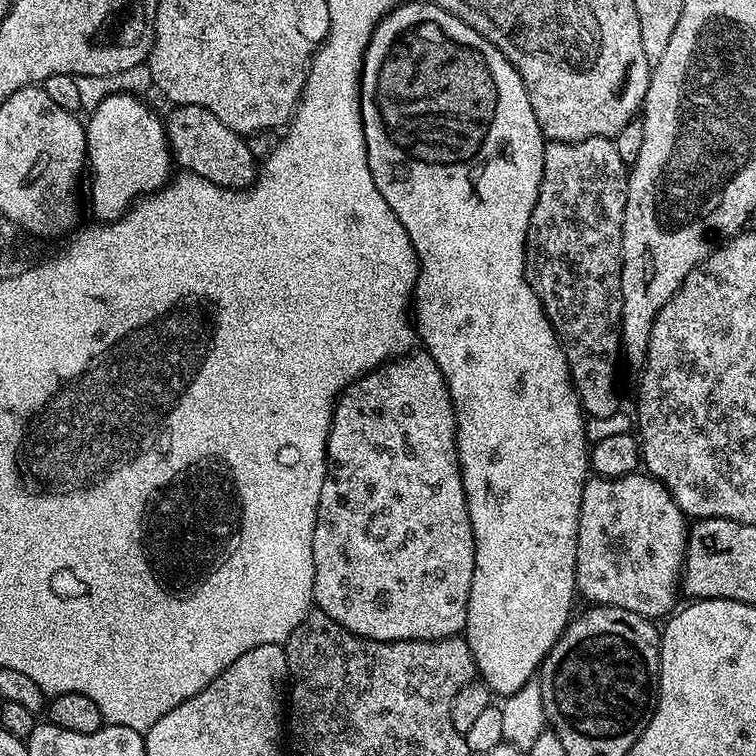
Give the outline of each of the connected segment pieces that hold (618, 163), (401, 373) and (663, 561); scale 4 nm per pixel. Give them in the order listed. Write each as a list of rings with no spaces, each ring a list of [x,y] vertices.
[[[607,136],[586,138],[573,144],[557,140],[545,143],[544,173],[524,243],[524,273],[528,285],[542,302],[560,339],[581,409],[594,419],[608,418],[622,408],[620,392],[616,389],[616,363],[619,365],[622,360],[622,222],[629,171],[629,165],[618,158],[616,145]]]
[[[413,350],[413,351],[411,351],[411,352],[409,352],[409,353],[408,353],[408,355],[406,355],[406,356],[397,356],[397,357],[396,357],[396,359],[395,359],[395,360],[390,360],[390,361],[388,361],[388,363],[386,363],[386,364],[382,364],[382,365],[380,365],[380,367],[378,367],[378,368],[375,368],[375,369],[374,369],[374,371],[372,371],[372,372],[367,372],[367,373],[366,373],[366,374],[365,374],[365,376],[360,376],[360,377],[358,377],[358,379],[356,379],[356,381],[355,381],[355,382],[354,382],[354,383],[353,383],[353,384],[351,384],[351,386],[350,386],[350,387],[349,387],[349,388],[346,388],[346,389],[344,389],[344,391],[343,391],[343,392],[341,392],[341,393],[340,393],[340,395],[339,395],[339,396],[337,396],[337,397],[336,397],[336,402],[335,402],[335,405],[334,405],[334,407],[333,407],[333,410],[332,410],[332,425],[331,425],[331,426],[330,426],[330,430],[329,430],[329,431],[328,431],[328,472],[327,472],[327,473],[326,473],[326,475],[325,475],[325,476],[324,476],[324,481],[323,481],[323,482],[322,482],[322,494],[321,494],[321,495],[320,495],[320,497],[319,497],[319,498],[318,498],[318,510],[317,510],[317,511],[316,511],[316,525],[315,525],[315,526],[314,526],[314,538],[313,538],[313,539],[312,539],[312,553],[313,553],[313,554],[314,554],[314,586],[313,586],[313,587],[312,587],[312,599],[313,599],[313,601],[314,601],[314,604],[315,604],[315,607],[316,607],[316,608],[317,608],[317,609],[319,609],[319,611],[321,611],[321,612],[325,612],[325,614],[326,614],[326,615],[327,615],[327,616],[329,616],[329,617],[330,617],[330,618],[334,618],[334,622],[338,622],[338,626],[342,626],[342,627],[343,627],[343,628],[345,628],[345,629],[346,629],[346,630],[350,630],[350,631],[351,631],[351,632],[353,632],[353,633],[354,633],[354,634],[358,634],[358,635],[359,635],[359,636],[361,636],[361,637],[362,637],[362,638],[366,638],[366,639],[367,639],[367,640],[381,640],[381,641],[382,641],[382,642],[394,642],[394,641],[395,641],[395,640],[441,640],[441,639],[442,639],[442,638],[446,638],[446,637],[447,637],[447,636],[459,636],[459,635],[461,635],[461,633],[463,633],[463,631],[464,631],[464,627],[465,627],[465,626],[466,626],[466,610],[467,610],[467,609],[468,609],[468,603],[469,603],[469,602],[470,602],[470,584],[471,584],[471,583],[472,583],[472,582],[474,582],[474,566],[475,566],[475,565],[476,565],[476,563],[475,563],[475,562],[474,562],[474,550],[475,550],[475,549],[476,549],[476,543],[475,543],[475,542],[474,542],[474,534],[473,534],[473,533],[472,533],[472,527],[471,527],[471,526],[470,526],[470,514],[469,514],[469,513],[468,513],[468,499],[467,499],[467,498],[466,498],[466,494],[465,494],[465,493],[464,493],[464,483],[463,483],[463,482],[462,482],[462,474],[461,474],[461,473],[460,473],[460,463],[459,463],[459,462],[458,462],[458,450],[457,450],[457,449],[456,449],[456,408],[455,408],[455,407],[454,407],[454,406],[453,406],[453,404],[452,404],[452,399],[451,399],[451,398],[450,398],[450,390],[449,390],[449,389],[448,389],[448,383],[447,383],[447,382],[446,382],[446,378],[445,378],[445,377],[444,377],[444,375],[443,375],[443,374],[442,374],[442,370],[441,370],[441,369],[440,369],[440,367],[439,367],[439,366],[438,366],[438,362],[434,362],[434,358],[430,358],[430,354],[429,354],[429,353],[428,353],[428,352],[425,352],[425,351],[423,351],[423,350]]]
[[[633,474],[611,480],[593,475],[582,490],[577,593],[593,605],[609,604],[653,622],[659,621],[659,616],[667,617],[677,607],[676,591],[682,588],[689,527],[678,502],[654,477]]]

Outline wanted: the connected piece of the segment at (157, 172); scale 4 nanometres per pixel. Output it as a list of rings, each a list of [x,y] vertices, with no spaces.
[[[119,91],[113,95],[106,97],[106,99],[94,110],[90,112],[86,120],[86,131],[88,133],[88,159],[86,161],[87,167],[90,169],[90,176],[92,172],[92,212],[97,216],[97,221],[111,222],[119,220],[137,200],[149,196],[152,192],[157,192],[158,189],[165,187],[173,179],[174,161],[172,158],[172,149],[168,147],[168,134],[166,131],[165,121],[162,116],[159,116],[154,109],[148,104],[143,104],[141,97],[136,94],[129,94],[125,91]]]

